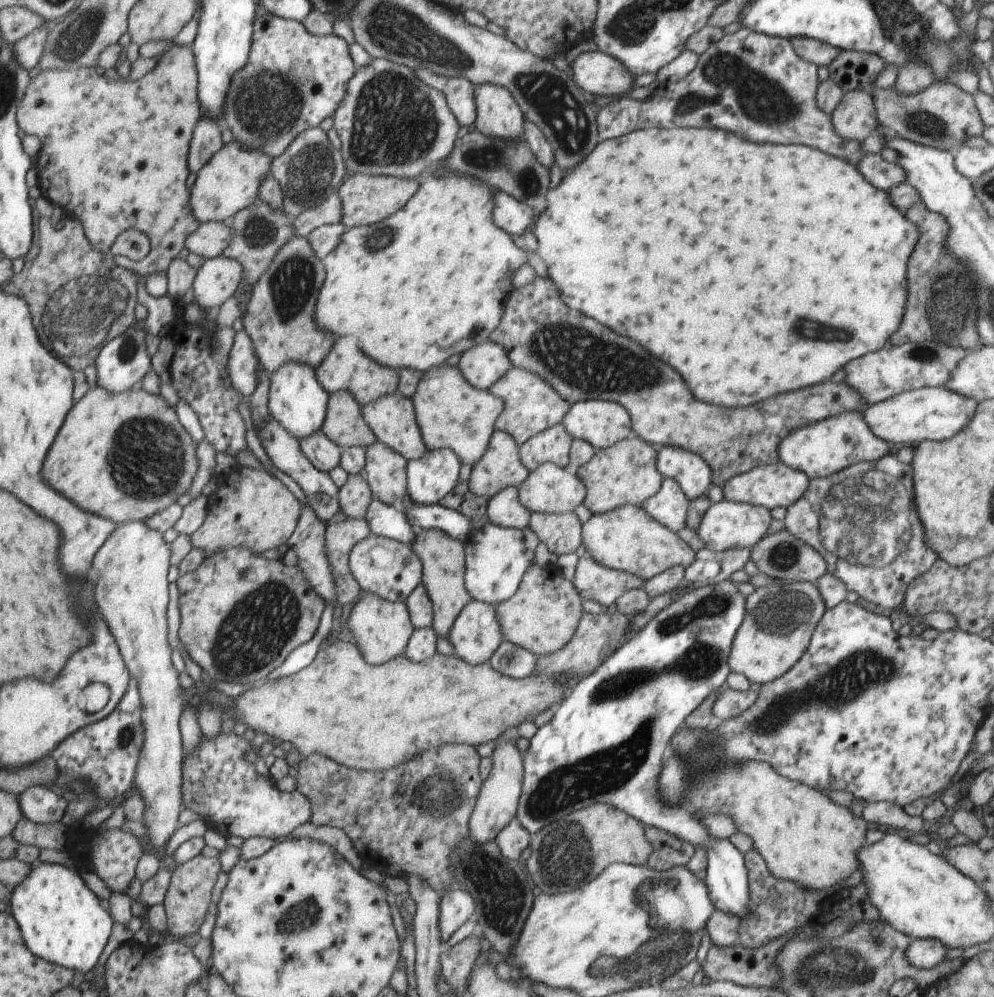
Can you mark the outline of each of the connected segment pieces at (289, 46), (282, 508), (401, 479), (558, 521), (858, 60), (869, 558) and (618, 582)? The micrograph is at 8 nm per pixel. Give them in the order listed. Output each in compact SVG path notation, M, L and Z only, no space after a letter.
M265 13L256 18L254 40L248 66L233 78L228 101L225 102L223 123L231 130L233 140L241 142L243 150L261 150L271 158L282 156L307 129L319 127L325 118L333 118L348 94L348 85L357 74L349 44L333 34L313 35L303 22L296 22Z
M242 467L233 470L232 475L218 488L218 492L209 498L208 516L205 522L195 534L191 536L191 544L205 552L206 557L213 556L218 552L231 550L239 546L248 547L253 553L261 554L267 550L278 548L281 544L288 544L296 533L300 523L303 507L301 502L295 498L295 494L267 471L253 470L253 468Z
M379 441L364 450L363 472L372 497L385 505L399 506L403 496L408 494L408 460Z
M532 512L528 528L550 553L557 556L575 553L583 543L583 526L572 513L546 514Z
M841 51L828 66L828 78L841 88L842 92L863 90L872 87L877 74L887 66L877 54L860 51Z
M890 452L885 454L885 457L881 458L880 461L861 462L858 465L853 464L826 478L816 477L809 480L807 492L798 501L793 502L792 506L787 506L782 522L784 523L784 529L786 529L789 534L793 534L797 540L801 540L801 542L807 544L820 554L832 553L837 554L840 558L851 560L855 564L855 590L848 588L848 591L854 592L859 597L860 603L863 602L864 605L868 603L875 604L875 606L879 606L879 608L883 608L883 610L899 609L900 605L904 602L905 593L911 582L919 578L921 574L927 573L938 558L937 552L931 550L928 546L925 528L921 526L920 515L917 514L916 484L913 483L913 478L911 477L910 464L899 462Z
M587 554L578 558L573 582L576 583L576 590L581 592L581 598L593 599L602 606L621 597L623 582L625 591L641 589L644 585L644 580L639 575L603 567Z

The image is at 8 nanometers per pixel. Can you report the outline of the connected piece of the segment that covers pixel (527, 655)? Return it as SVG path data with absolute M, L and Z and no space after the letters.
M502 640L488 664L492 670L499 671L503 676L526 679L535 670L535 660L536 657L531 652L519 649L507 640Z

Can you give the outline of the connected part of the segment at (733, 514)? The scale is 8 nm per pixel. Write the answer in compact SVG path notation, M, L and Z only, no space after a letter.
M722 499L721 502L713 503L705 510L696 533L705 544L704 547L711 551L750 549L768 533L772 520L767 507Z

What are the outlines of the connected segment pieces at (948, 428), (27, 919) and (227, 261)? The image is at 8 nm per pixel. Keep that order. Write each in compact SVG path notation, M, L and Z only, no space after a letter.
M943 385L907 390L862 408L865 423L885 443L917 444L919 440L946 440L958 434L975 416L978 402L947 390Z
M33 863L31 874L11 892L8 901L25 944L37 957L84 974L88 979L101 958L115 920L107 905L83 882L76 869L56 863Z
M228 254L220 255L213 259L207 259L206 264L198 270L197 277L190 295L195 303L201 308L209 310L224 306L229 298L239 290L244 278L244 267Z

